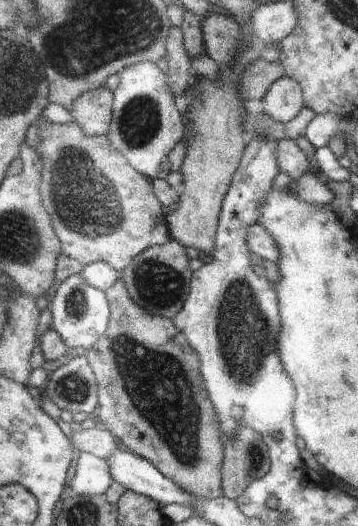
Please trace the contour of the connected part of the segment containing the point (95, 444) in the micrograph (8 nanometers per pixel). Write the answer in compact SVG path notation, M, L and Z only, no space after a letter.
M95 427L84 430L77 428L71 432L70 436L78 455L88 453L106 459L118 448L118 440L107 429L101 430Z

